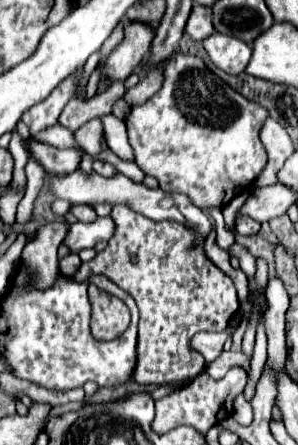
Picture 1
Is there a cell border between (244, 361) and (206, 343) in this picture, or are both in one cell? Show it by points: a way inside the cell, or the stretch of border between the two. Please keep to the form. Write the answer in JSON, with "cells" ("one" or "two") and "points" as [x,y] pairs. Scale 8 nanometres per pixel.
{"cells":"two","points":[[206,373],[209,364],[211,364],[211,362],[214,362],[217,358],[219,358],[219,356],[224,351]]}

